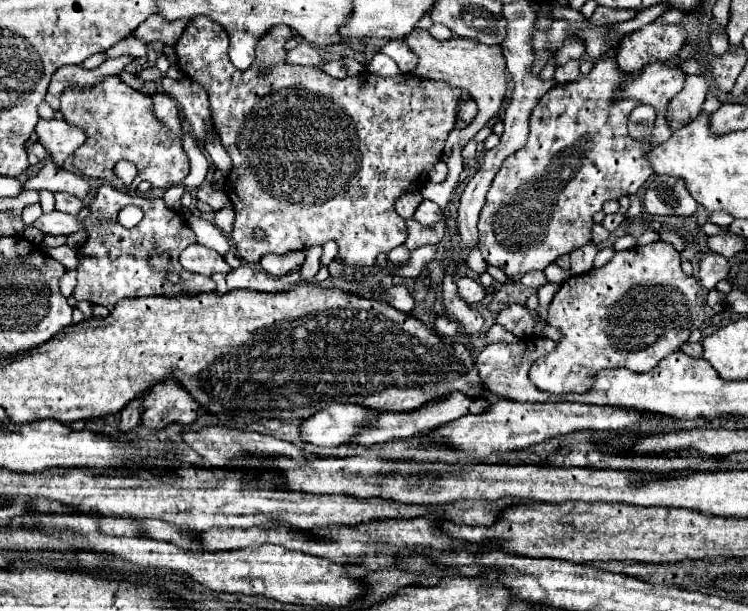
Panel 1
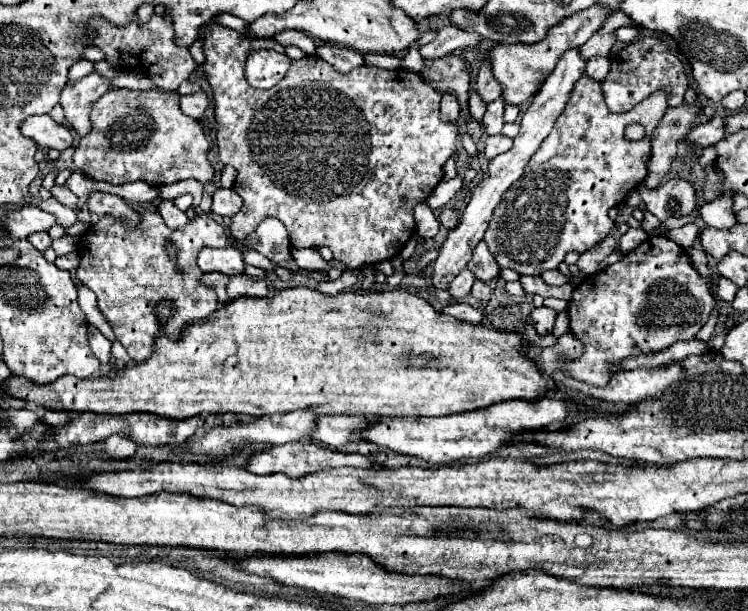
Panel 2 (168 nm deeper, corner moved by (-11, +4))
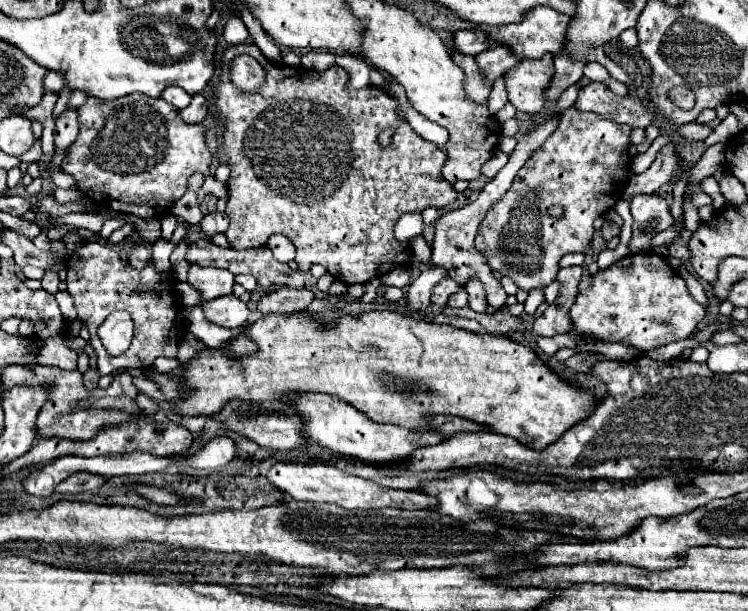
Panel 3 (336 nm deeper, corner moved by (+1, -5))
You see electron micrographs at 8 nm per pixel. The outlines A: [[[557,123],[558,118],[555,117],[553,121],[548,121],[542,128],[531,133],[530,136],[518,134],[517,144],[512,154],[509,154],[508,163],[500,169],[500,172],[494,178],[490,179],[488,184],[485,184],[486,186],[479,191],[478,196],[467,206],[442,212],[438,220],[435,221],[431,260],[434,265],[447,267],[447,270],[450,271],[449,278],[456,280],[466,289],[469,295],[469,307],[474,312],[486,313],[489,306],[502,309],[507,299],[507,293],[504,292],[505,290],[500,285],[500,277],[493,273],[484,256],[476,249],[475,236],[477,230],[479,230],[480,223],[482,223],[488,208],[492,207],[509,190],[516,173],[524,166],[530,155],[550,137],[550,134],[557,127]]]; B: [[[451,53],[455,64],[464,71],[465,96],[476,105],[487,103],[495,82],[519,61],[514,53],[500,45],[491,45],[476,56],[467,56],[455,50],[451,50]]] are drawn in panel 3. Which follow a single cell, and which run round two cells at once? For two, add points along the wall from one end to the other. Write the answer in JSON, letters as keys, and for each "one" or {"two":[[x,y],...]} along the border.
{"A":{"two":[[464,286],[473,275],[482,284],[486,301],[489,305]]},"B":{"two":[[474,56],[480,76],[490,89]]}}

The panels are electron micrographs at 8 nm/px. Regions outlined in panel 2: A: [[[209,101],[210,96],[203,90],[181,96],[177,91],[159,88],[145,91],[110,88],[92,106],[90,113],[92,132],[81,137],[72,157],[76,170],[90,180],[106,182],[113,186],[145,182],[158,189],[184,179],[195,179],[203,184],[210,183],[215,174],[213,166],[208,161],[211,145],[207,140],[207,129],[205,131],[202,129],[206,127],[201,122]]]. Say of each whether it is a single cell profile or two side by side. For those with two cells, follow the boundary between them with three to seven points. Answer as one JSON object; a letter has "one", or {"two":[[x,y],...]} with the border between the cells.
{"A":{"two":[[180,95],[178,100],[179,108],[185,114],[200,120]]}}

